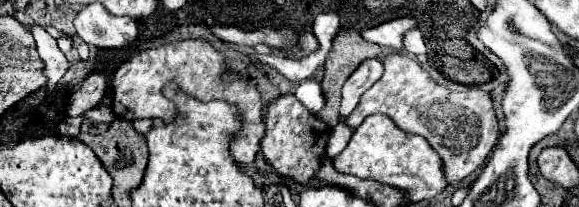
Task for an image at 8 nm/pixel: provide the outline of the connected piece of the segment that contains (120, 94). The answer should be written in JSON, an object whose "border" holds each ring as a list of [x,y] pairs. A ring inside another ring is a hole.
{"border":[[[181,40],[171,42],[159,48],[142,50],[123,62],[113,74],[111,87],[113,90],[113,112],[123,120],[137,118],[159,118],[163,122],[175,120],[175,104],[163,96],[163,88],[167,82],[175,82],[179,90],[187,92],[187,96],[195,100],[227,100],[237,106],[237,116],[241,120],[241,130],[231,138],[229,154],[235,162],[253,162],[259,152],[259,142],[263,138],[263,120],[261,120],[261,92],[253,84],[251,78],[225,80],[225,74],[231,68],[227,66],[225,56],[207,40]]]}

